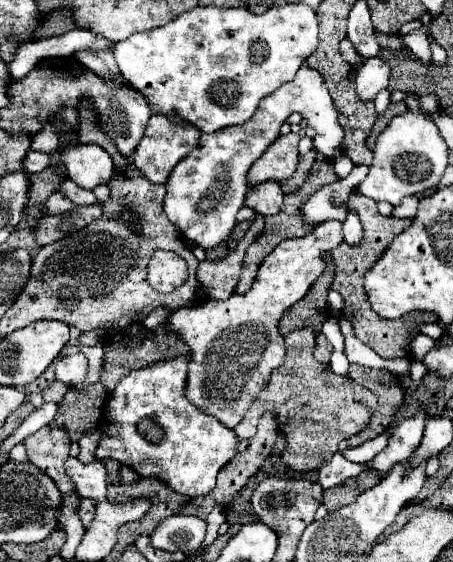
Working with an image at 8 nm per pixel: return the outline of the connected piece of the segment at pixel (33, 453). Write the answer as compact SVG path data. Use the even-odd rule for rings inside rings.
M42 427L34 435L26 437L24 445L30 463L34 463L40 471L56 481L62 497L70 495L74 483L64 473L64 461L70 457L70 439L64 427Z

